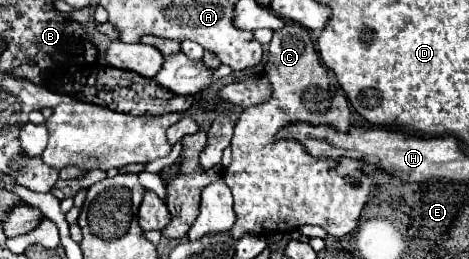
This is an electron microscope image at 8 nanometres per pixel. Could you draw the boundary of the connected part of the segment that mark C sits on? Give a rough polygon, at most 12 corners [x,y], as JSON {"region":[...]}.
{"region":[[277,29],[271,97],[241,111],[223,179],[229,235],[357,227],[379,189],[363,159],[275,137],[351,129],[309,31]]}

